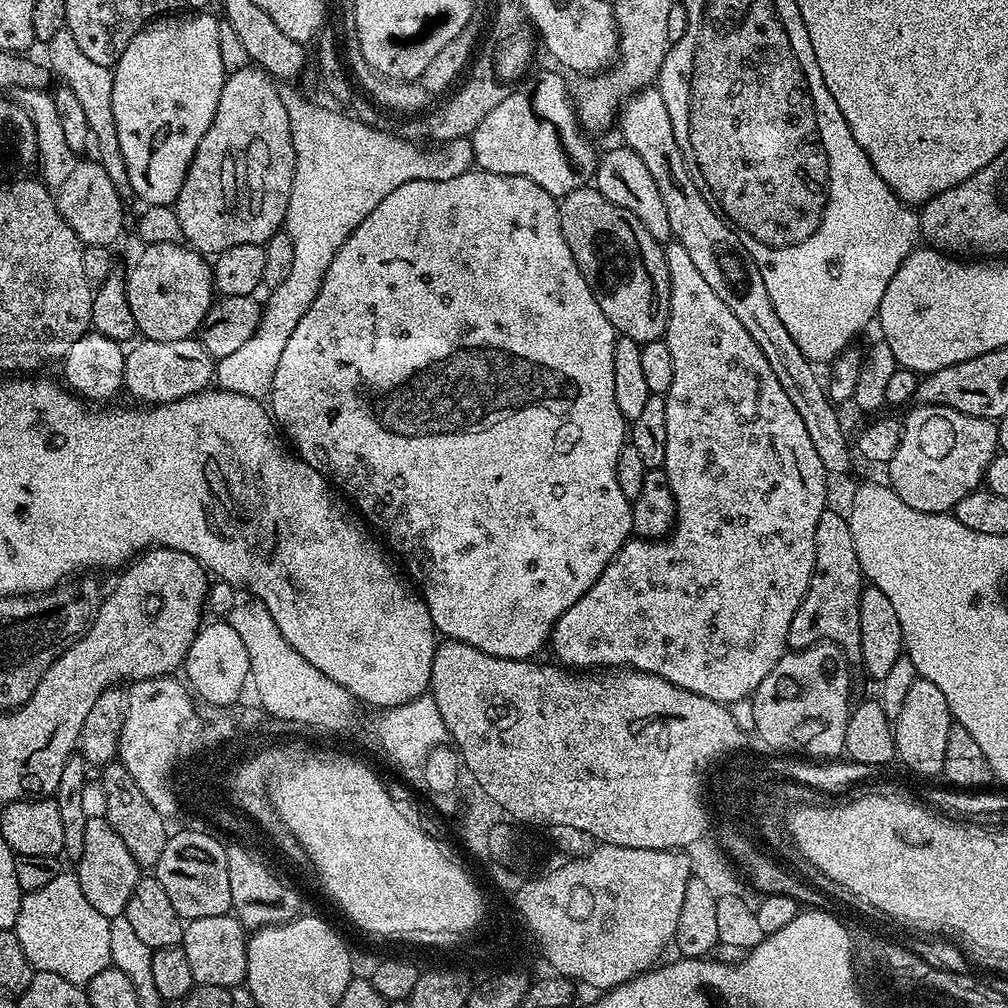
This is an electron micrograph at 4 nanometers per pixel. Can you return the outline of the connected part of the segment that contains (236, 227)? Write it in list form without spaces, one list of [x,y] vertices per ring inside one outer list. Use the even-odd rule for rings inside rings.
[[[248,66],[229,71],[218,100],[217,113],[198,144],[174,203],[178,222],[182,222],[184,240],[201,254],[219,254],[230,250],[230,246],[267,244],[285,223],[295,173],[292,131],[277,81],[267,72]]]

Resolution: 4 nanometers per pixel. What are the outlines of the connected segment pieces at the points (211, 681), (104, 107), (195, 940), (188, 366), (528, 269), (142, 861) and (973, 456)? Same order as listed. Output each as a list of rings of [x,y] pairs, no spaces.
[[[227,621],[203,625],[196,633],[196,638],[187,652],[184,671],[190,680],[193,693],[205,704],[232,706],[241,698],[242,690],[248,684],[251,672],[249,670],[249,654],[242,638],[235,633]]]
[[[67,28],[59,31],[51,40],[47,41],[48,48],[48,66],[49,69],[63,79],[63,85],[77,95],[78,102],[81,103],[82,110],[85,111],[86,122],[90,125],[92,137],[94,139],[94,148],[96,144],[95,159],[103,167],[106,174],[113,182],[119,198],[125,204],[129,203],[134,196],[134,190],[131,187],[124,158],[121,154],[114,112],[112,112],[112,90],[113,90],[113,71],[111,68],[104,67],[93,62],[83,54],[78,47],[78,42],[74,41],[74,36]]]
[[[235,915],[215,916],[214,918],[194,918],[184,925],[184,939],[182,947],[190,962],[190,974],[196,984],[206,986],[222,986],[235,989],[236,984],[243,985],[249,973],[248,970],[248,936],[246,929]]]
[[[196,338],[178,342],[141,339],[133,343],[131,348],[124,357],[122,388],[125,393],[128,391],[136,399],[133,401],[143,402],[148,406],[168,404],[172,400],[185,400],[187,396],[205,391],[213,383],[216,375],[217,361],[212,359],[206,346],[202,346]]]
[[[466,170],[458,178],[415,180],[406,182],[398,186],[398,190],[386,194],[386,198],[382,198],[382,202],[378,202],[378,206],[374,206],[374,210],[370,210],[368,217],[352,231],[350,238],[342,242],[338,254],[334,254],[334,262],[330,262],[330,270],[326,270],[326,278],[322,278],[318,298],[314,298],[310,310],[302,314],[302,322],[298,322],[294,334],[290,334],[290,342],[286,342],[286,350],[282,350],[278,370],[274,370],[270,411],[279,431],[290,441],[291,447],[295,449],[300,459],[314,466],[314,470],[318,470],[339,491],[341,488],[345,492],[343,495],[349,501],[352,499],[356,503],[355,511],[383,537],[386,544],[386,539],[388,539],[387,547],[389,549],[392,547],[400,555],[401,562],[408,567],[407,575],[417,585],[420,583],[424,587],[422,599],[430,610],[432,624],[441,637],[461,640],[462,643],[482,650],[487,656],[496,656],[499,660],[526,660],[535,657],[535,652],[543,644],[545,647],[549,643],[556,620],[562,618],[562,614],[566,614],[566,610],[570,610],[570,606],[574,606],[574,602],[578,602],[578,598],[582,598],[582,594],[586,594],[586,590],[590,590],[594,582],[598,582],[602,570],[606,570],[606,566],[616,557],[620,547],[633,535],[632,501],[626,498],[626,494],[622,494],[622,486],[618,486],[618,474],[616,473],[618,454],[626,443],[626,422],[614,398],[614,346],[617,335],[616,327],[608,321],[606,314],[602,314],[602,306],[598,306],[592,285],[586,282],[582,270],[578,270],[578,262],[574,262],[574,254],[570,254],[570,246],[566,246],[557,197],[542,190],[538,182],[521,176],[503,176],[479,170]]]
[[[119,762],[103,765],[104,772],[104,808],[109,826],[126,842],[126,850],[134,856],[134,862],[140,865],[141,869],[155,869],[158,858],[162,858],[162,850],[166,850],[166,842],[170,835],[170,828],[167,828],[165,817],[160,815],[154,806],[138,790],[134,778],[126,770],[126,766]]]
[[[916,404],[907,409],[908,417],[903,417],[902,423],[904,429],[902,430],[902,438],[898,442],[898,450],[894,450],[894,458],[886,466],[887,483],[890,485],[892,491],[898,494],[898,498],[902,498],[902,502],[906,502],[906,506],[914,506],[914,510],[922,510],[923,512],[943,512],[945,514],[951,513],[955,509],[958,502],[962,502],[962,498],[966,498],[966,494],[977,491],[985,483],[988,475],[988,467],[994,457],[998,455],[1000,448],[1000,430],[993,421],[986,418],[978,418],[970,414],[962,414],[958,410],[954,410],[950,406],[934,406],[933,404]]]

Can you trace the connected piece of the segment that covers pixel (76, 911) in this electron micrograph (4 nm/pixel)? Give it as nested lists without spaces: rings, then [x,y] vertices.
[[[61,872],[42,890],[27,892],[21,897],[18,918],[12,931],[26,954],[28,964],[35,971],[58,974],[67,981],[84,986],[95,974],[111,965],[110,923],[109,917],[98,914],[98,910],[87,902],[77,877],[70,872]]]

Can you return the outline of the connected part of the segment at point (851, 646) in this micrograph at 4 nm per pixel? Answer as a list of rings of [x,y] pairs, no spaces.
[[[827,510],[818,518],[818,530],[814,530],[814,546],[816,557],[814,558],[814,570],[810,578],[810,586],[794,614],[794,622],[790,622],[788,631],[788,648],[808,648],[812,644],[821,644],[828,640],[837,644],[849,661],[860,660],[860,623],[858,622],[858,606],[860,605],[860,592],[866,586],[864,573],[860,570],[858,554],[854,554],[854,538],[850,534],[848,517],[829,512]]]

